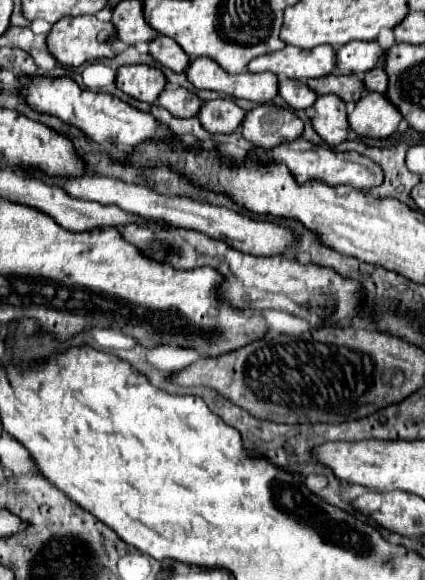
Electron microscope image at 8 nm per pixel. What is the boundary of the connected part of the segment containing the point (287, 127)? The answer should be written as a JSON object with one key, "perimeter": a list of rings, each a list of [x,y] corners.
{"perimeter":[[[273,103],[247,111],[241,123],[241,135],[255,147],[263,149],[273,149],[279,143],[293,141],[301,137],[301,131],[303,121],[291,109],[277,107]]]}

